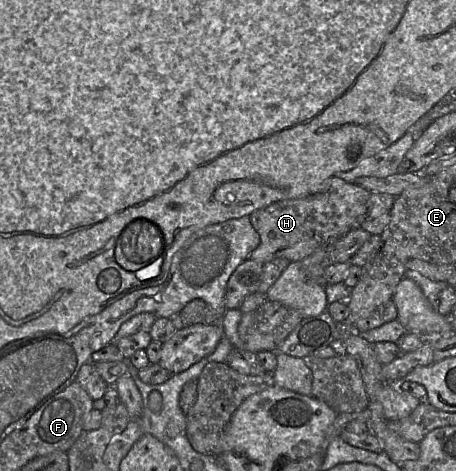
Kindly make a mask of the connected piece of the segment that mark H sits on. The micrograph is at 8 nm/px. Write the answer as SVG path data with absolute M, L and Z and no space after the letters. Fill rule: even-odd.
M332 176L324 191L302 198L280 200L254 211L249 217L252 226L259 233L260 243L248 258L263 264L276 258L285 258L290 262L302 261L317 248L326 246L354 227L359 227L359 222L367 212L370 196L371 192L364 187Z

